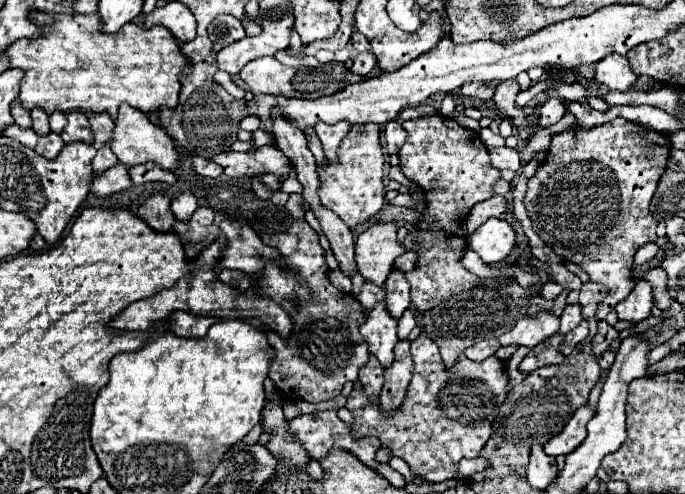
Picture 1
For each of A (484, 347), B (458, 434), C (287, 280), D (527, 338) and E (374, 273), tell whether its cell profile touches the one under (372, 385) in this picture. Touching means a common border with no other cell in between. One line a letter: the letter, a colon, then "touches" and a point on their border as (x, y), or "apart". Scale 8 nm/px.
A: apart
B: touches (365, 393)
C: touches (362, 366)
D: apart
E: apart

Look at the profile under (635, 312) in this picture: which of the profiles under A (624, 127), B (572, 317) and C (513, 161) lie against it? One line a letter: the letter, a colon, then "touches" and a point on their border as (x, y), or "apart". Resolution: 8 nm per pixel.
A: touches (627, 296)
B: apart
C: apart

